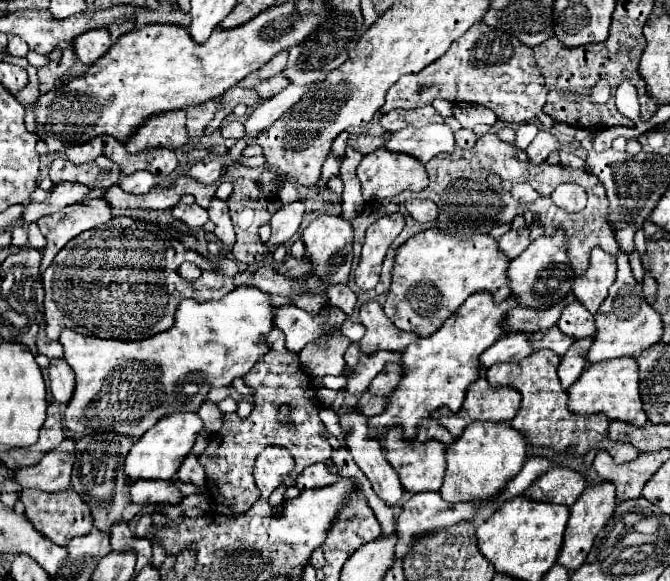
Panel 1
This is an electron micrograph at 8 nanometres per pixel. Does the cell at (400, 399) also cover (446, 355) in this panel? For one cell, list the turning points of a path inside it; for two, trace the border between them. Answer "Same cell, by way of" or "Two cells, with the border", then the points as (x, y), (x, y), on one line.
Same cell, by way of (408, 392), (420, 376), (436, 361)

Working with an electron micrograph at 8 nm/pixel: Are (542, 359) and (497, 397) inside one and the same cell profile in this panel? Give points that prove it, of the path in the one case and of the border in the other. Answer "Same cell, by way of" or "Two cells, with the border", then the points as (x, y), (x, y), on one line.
Two cells, with the border (483, 376), (487, 377), (487, 380), (493, 386), (508, 386), (515, 388), (516, 391), (521, 393), (519, 411), (510, 423)

